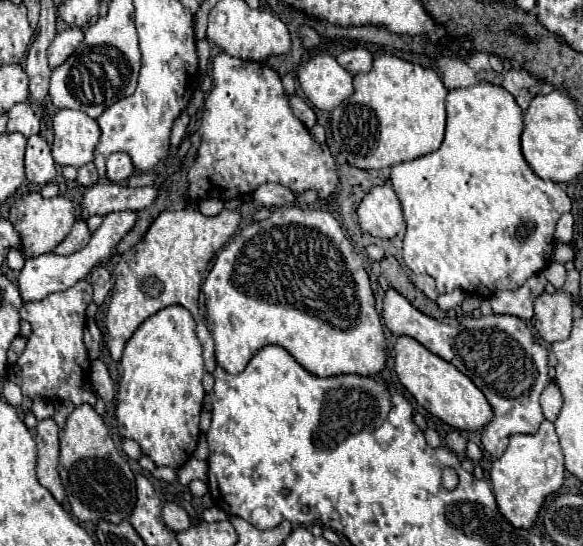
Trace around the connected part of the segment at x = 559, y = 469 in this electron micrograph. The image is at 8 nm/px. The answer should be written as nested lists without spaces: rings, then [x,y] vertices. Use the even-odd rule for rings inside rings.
[[[543,420],[535,434],[515,434],[509,440],[505,454],[497,458],[491,466],[491,484],[493,494],[497,498],[497,506],[515,528],[533,526],[545,496],[557,492],[563,484],[563,478],[565,478],[563,454],[559,448],[555,424],[551,420]]]

